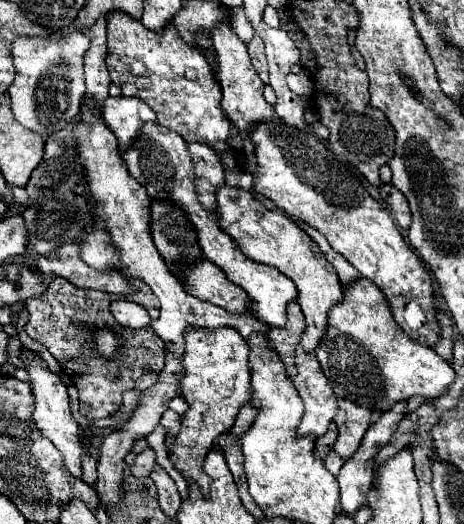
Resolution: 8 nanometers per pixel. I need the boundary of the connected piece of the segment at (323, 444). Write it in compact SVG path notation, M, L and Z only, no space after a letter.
M331 423L329 425L329 431L315 441L315 457L317 459L325 459L327 457L327 453L333 449L335 435L337 435L337 427L335 427L335 423Z

